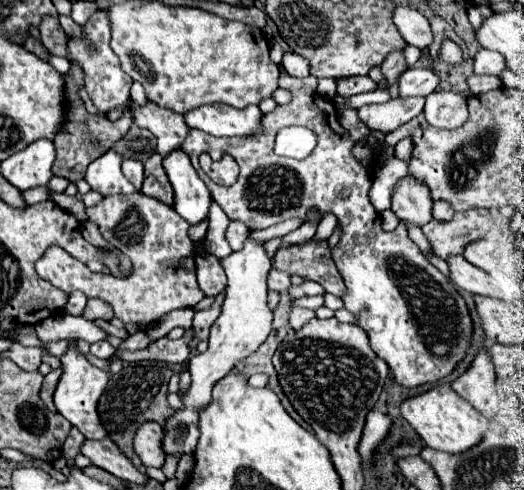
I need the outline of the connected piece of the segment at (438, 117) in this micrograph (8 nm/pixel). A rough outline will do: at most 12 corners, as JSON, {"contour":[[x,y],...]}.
{"contour":[[457,92],[427,96],[425,118],[435,128],[461,128],[469,118]]}

